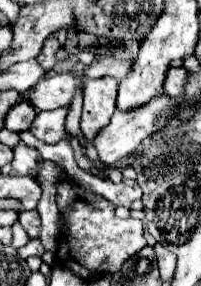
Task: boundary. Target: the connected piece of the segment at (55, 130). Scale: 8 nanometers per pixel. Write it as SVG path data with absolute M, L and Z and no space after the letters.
M68 107L46 111L46 113L38 113L36 119L32 121L30 131L32 131L32 135L36 135L44 143L56 143L56 139L70 137L70 145L74 147L74 153L78 153L78 151L82 151L78 137L66 133L66 129L64 129L66 115L68 115Z

